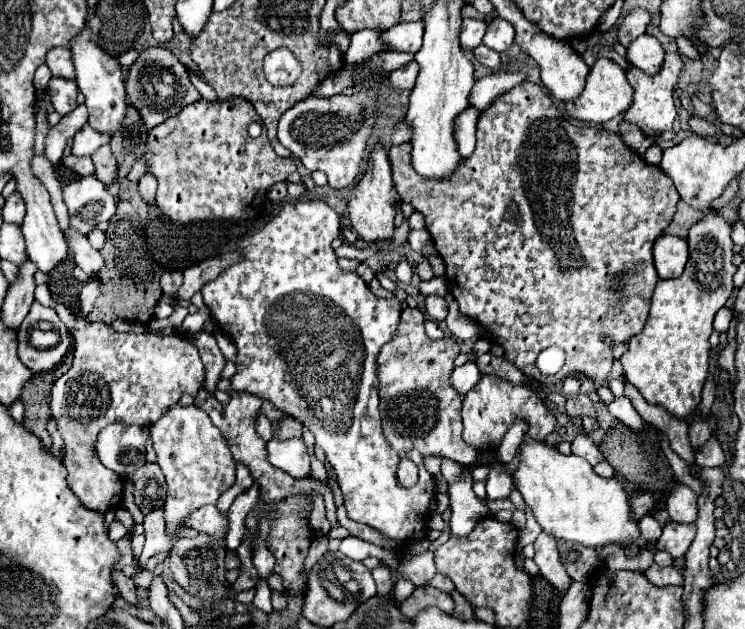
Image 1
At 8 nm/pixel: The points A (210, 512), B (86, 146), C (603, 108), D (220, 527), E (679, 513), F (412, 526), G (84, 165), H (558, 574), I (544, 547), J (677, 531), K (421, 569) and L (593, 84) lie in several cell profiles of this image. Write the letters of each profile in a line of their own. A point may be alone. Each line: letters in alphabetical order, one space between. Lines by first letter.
A D
B
C L
E
F K
G
H I
J

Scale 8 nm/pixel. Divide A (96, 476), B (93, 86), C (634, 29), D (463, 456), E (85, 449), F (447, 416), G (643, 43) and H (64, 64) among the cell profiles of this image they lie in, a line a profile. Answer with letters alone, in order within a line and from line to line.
A E
B
C
D F
G
H

